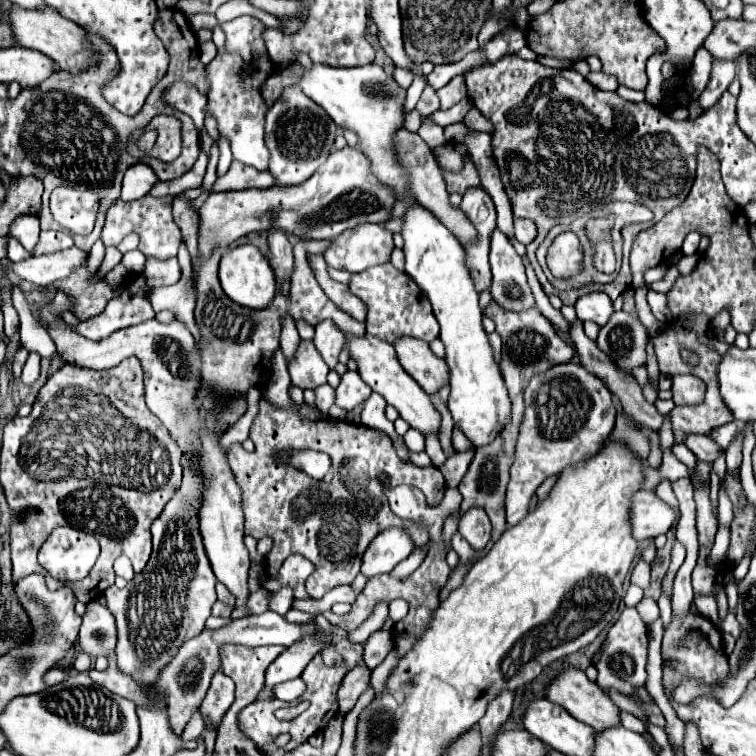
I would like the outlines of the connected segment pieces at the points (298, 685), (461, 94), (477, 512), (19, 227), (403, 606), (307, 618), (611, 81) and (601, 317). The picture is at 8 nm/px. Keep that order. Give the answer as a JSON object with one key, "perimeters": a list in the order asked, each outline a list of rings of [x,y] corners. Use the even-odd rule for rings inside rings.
{"perimeters":[[[[294,678],[294,680],[290,680],[290,682],[276,684],[276,686],[272,688],[272,692],[274,692],[274,696],[276,696],[276,698],[286,700],[286,702],[292,702],[292,700],[296,700],[296,698],[300,698],[300,696],[302,696],[304,688],[306,688],[304,680],[302,680],[302,678]]],[[[464,80],[460,84],[448,84],[444,88],[438,90],[440,96],[440,110],[448,110],[452,108],[456,102],[460,102],[462,98],[466,98],[466,88],[464,88]]],[[[470,508],[468,512],[464,512],[462,520],[458,522],[458,530],[466,538],[466,542],[472,546],[472,550],[482,552],[490,540],[492,526],[482,508]]],[[[20,216],[18,220],[14,220],[10,224],[8,234],[16,240],[20,240],[20,244],[26,250],[34,250],[36,242],[38,242],[38,234],[40,234],[40,226],[38,226],[38,218],[36,216]]],[[[400,598],[390,602],[390,618],[392,618],[394,624],[396,624],[398,620],[402,620],[406,614],[408,614],[408,602],[404,602],[404,600],[400,600]]],[[[291,608],[284,616],[289,622],[292,623],[311,623],[315,621],[310,614]]],[[[590,72],[586,76],[586,80],[590,80],[590,84],[596,86],[596,88],[600,88],[600,90],[616,90],[618,88],[616,78],[614,76],[608,76],[604,72]]],[[[592,292],[592,294],[584,294],[582,298],[578,298],[576,302],[576,316],[586,322],[596,322],[598,326],[604,326],[608,322],[608,318],[612,316],[614,308],[612,308],[612,300],[608,298],[608,294],[604,292]]]]}

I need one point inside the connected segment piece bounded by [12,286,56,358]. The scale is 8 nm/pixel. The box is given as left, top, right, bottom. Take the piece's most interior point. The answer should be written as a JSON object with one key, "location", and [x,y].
{"location":[33,335]}

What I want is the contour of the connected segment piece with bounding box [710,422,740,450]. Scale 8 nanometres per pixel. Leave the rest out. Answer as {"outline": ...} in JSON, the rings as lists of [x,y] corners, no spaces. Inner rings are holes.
{"outline":[[[730,422],[730,424],[726,424],[726,426],[722,426],[720,430],[716,430],[716,432],[712,432],[710,434],[710,438],[714,438],[724,450],[736,440],[736,436],[738,436],[738,424],[736,422]]]}

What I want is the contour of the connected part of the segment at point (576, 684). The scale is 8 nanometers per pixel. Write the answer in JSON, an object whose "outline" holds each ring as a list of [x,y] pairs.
{"outline":[[[568,668],[564,670],[548,688],[546,688],[546,698],[552,700],[554,704],[560,704],[566,712],[570,712],[576,720],[592,726],[596,732],[620,726],[620,708],[610,700],[610,696],[600,690],[598,684],[590,682],[586,674],[578,668]]]}

